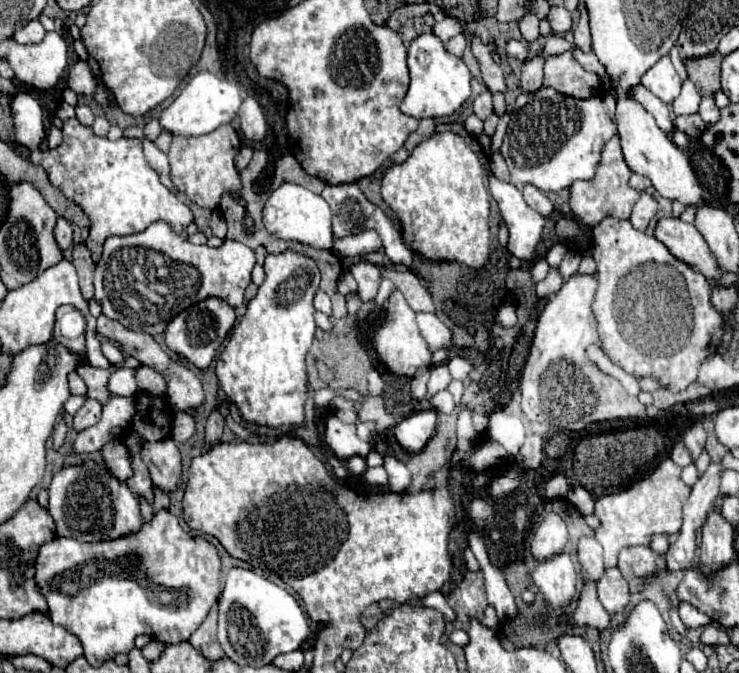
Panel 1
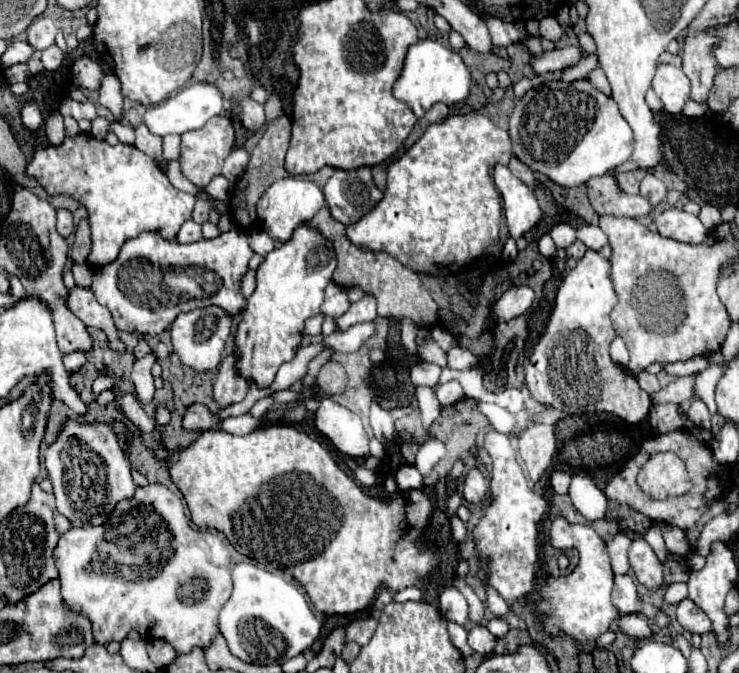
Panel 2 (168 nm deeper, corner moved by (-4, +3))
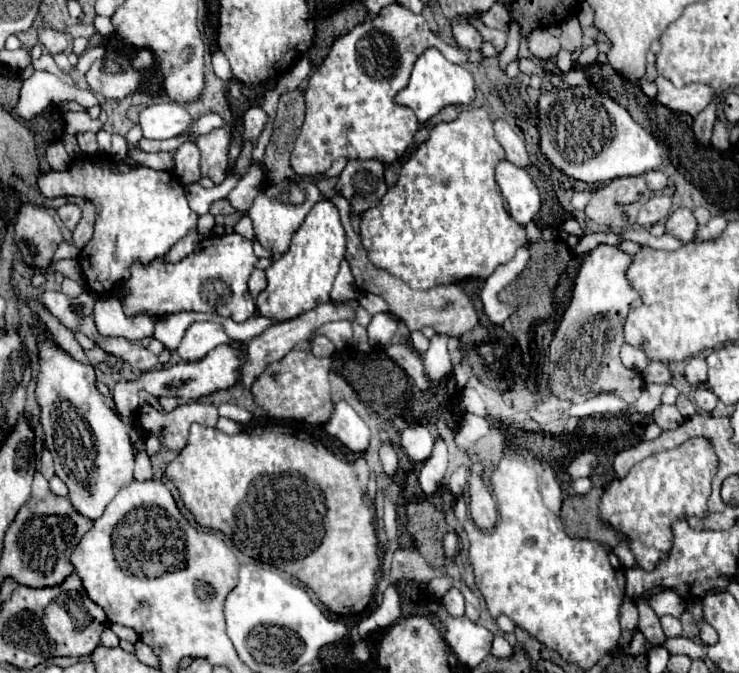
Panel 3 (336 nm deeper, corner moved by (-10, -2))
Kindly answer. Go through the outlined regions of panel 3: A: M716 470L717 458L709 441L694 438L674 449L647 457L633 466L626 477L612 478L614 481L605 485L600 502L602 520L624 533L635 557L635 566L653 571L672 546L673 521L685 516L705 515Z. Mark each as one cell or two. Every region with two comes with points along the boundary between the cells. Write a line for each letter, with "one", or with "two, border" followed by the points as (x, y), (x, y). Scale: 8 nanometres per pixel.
A: one

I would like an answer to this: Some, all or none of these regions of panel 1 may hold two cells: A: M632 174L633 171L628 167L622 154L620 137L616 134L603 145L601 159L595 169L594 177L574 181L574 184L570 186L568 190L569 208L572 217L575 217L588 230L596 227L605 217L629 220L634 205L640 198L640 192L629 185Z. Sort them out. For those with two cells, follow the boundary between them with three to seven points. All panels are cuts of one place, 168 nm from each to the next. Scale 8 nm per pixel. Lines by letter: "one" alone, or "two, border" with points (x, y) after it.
A: one

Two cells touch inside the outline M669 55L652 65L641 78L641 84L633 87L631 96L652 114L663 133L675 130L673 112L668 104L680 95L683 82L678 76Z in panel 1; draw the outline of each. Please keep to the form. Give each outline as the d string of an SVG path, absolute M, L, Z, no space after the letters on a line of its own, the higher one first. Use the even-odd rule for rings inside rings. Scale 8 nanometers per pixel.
M669 55L652 65L641 78L641 84L665 104L672 104L680 95L683 82L678 76Z
M637 84L633 87L631 96L652 114L656 120L658 127L663 133L671 134L675 130L673 125L673 112L659 97L655 97L651 91L643 87L642 84Z

